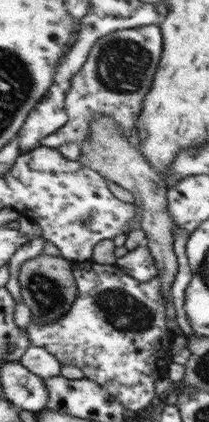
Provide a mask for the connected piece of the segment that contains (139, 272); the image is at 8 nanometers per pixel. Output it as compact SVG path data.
M145 242L117 258L116 265L129 276L141 282L147 282L158 275L155 259Z

